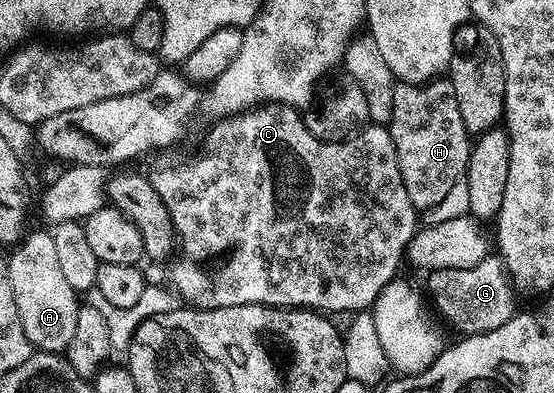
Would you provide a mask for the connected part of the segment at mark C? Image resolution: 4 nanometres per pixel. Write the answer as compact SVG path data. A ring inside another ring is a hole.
M262 103L258 106L248 108L236 113L226 114L225 119L221 119L209 132L205 135L205 144L201 147L201 156L198 159L185 159L182 163L165 163L162 167L157 167L154 171L148 172L151 185L155 189L155 193L159 195L171 221L173 222L173 233L175 236L175 254L172 256L173 264L169 267L169 279L172 290L179 296L182 304L195 307L199 311L207 309L223 309L231 305L247 305L248 303L264 303L266 307L287 307L290 309L312 309L318 313L333 313L329 311L349 311L348 313L361 313L366 309L372 308L373 302L379 297L381 290L388 283L394 282L398 278L397 270L401 267L401 258L406 258L409 243L413 236L419 230L417 217L419 211L413 207L411 200L407 197L407 188L403 185L403 177L400 176L399 161L396 157L395 141L392 140L388 126L385 125L366 125L357 132L351 139L344 139L341 143L328 143L327 141L319 141L315 137L315 133L311 133L307 129L302 112L296 107L289 107L286 103Z

